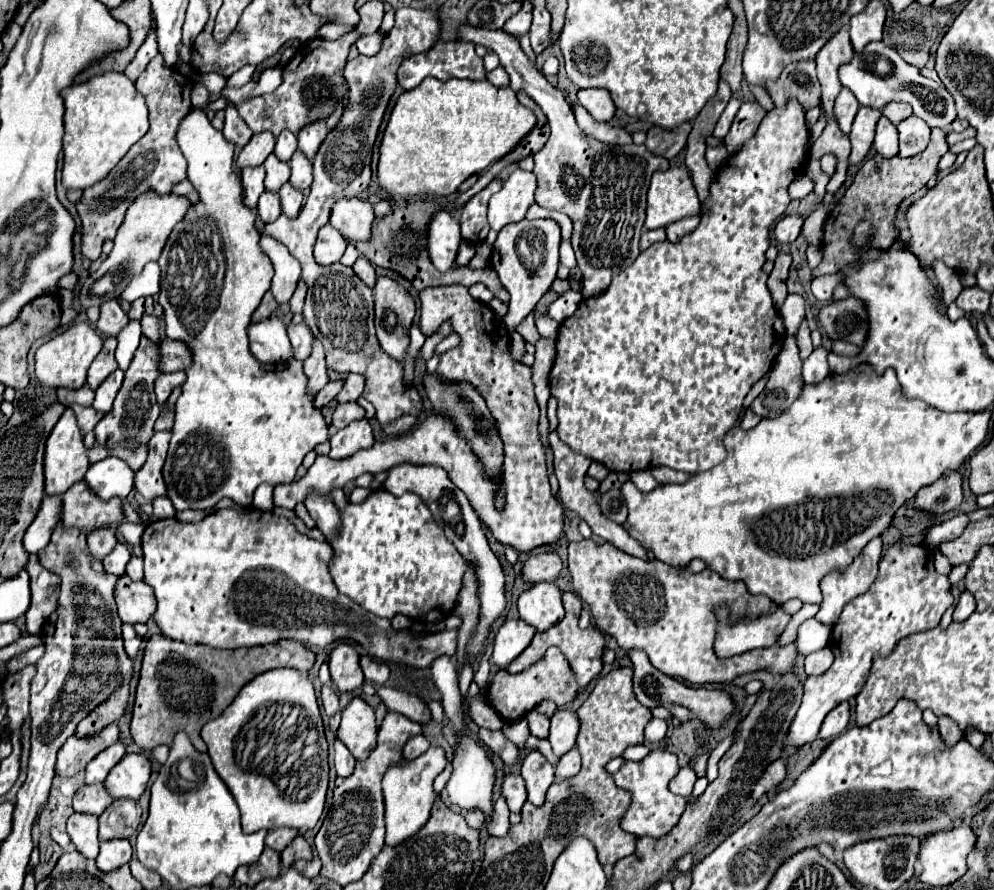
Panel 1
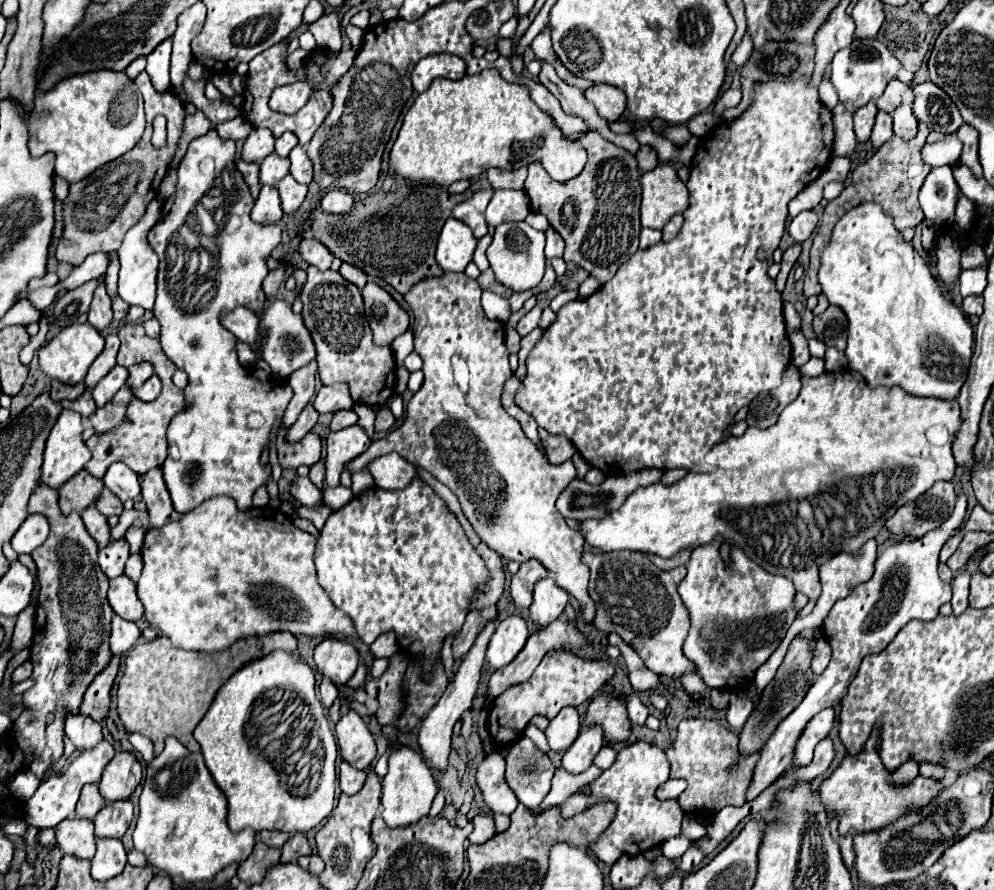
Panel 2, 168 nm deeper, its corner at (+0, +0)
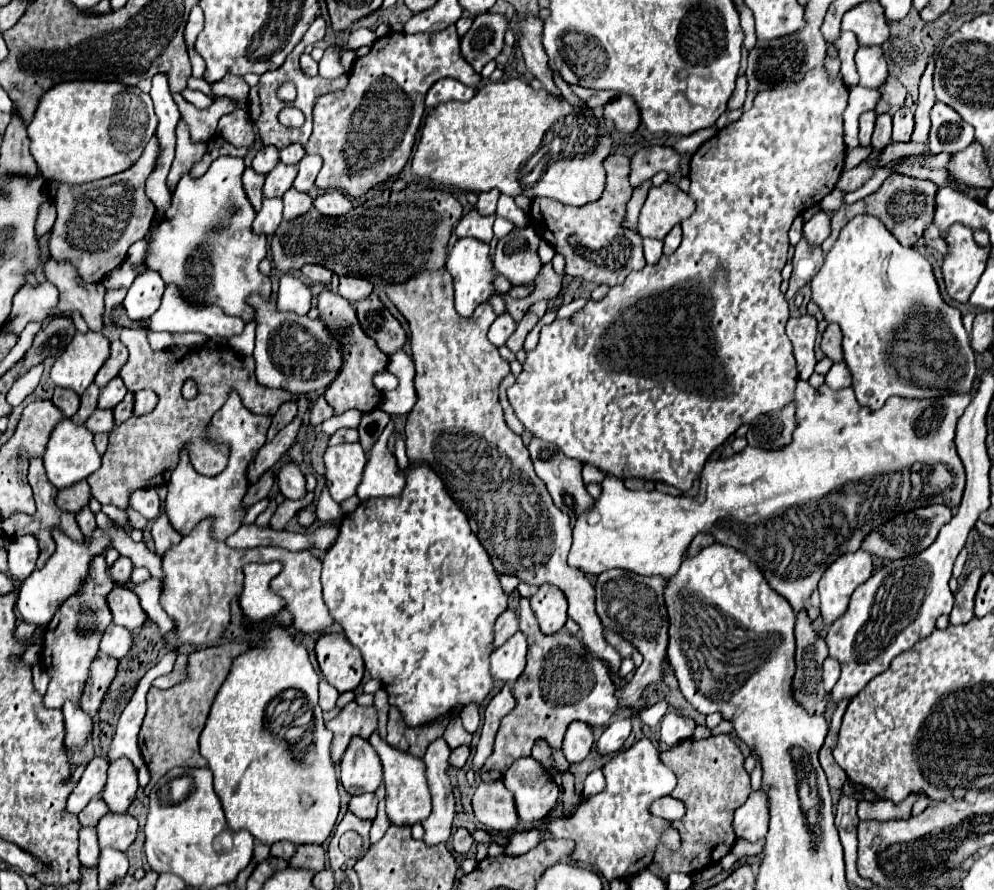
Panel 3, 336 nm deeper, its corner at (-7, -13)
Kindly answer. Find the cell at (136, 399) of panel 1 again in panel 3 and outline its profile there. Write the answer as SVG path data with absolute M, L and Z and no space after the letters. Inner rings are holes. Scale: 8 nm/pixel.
M97 408L95 414L91 414L91 418L87 418L87 424L85 424L93 434L99 434L99 432L111 432L113 430L113 412L111 410L101 410Z

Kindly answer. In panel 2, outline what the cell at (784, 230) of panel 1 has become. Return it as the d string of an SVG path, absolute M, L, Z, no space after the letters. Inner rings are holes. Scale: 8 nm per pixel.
M802 211L800 215L796 215L788 227L788 233L790 237L796 241L796 243L802 243L804 239L810 237L810 233L814 231L818 223L818 217L814 211Z

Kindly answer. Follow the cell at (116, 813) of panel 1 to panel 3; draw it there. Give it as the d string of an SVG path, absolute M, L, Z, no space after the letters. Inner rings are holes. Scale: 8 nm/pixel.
M109 812L99 820L99 824L95 828L97 828L101 848L111 846L111 848L117 848L117 850L125 852L135 840L137 820L129 814Z

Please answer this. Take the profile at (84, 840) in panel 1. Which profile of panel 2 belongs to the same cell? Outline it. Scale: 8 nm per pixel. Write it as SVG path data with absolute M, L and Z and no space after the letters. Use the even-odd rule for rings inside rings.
M68 817L60 825L54 827L56 831L56 841L62 853L74 855L80 859L92 859L96 851L96 835L92 829L90 819L78 819L78 817Z

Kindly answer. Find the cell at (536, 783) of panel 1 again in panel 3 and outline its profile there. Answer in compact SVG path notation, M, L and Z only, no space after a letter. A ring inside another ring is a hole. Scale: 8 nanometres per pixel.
M519 758L507 770L503 784L515 796L517 816L523 822L545 818L559 798L557 784L547 778L545 768L535 758Z

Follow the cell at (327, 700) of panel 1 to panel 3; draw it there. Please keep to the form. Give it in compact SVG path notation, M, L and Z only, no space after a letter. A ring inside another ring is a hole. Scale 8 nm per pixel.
M325 680L319 682L319 706L323 710L333 710L335 702L337 702L337 696L339 696L339 692L331 684L327 684Z

